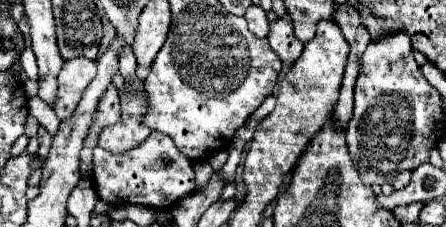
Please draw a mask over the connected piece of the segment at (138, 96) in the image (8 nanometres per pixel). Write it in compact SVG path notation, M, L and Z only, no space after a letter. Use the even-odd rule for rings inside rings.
M144 81L142 85L128 83L126 89L120 91L120 105L120 121L116 125L106 127L98 139L98 145L110 153L126 153L132 147L144 143L146 137L152 133L152 129L142 121L142 113L146 113L148 109Z

